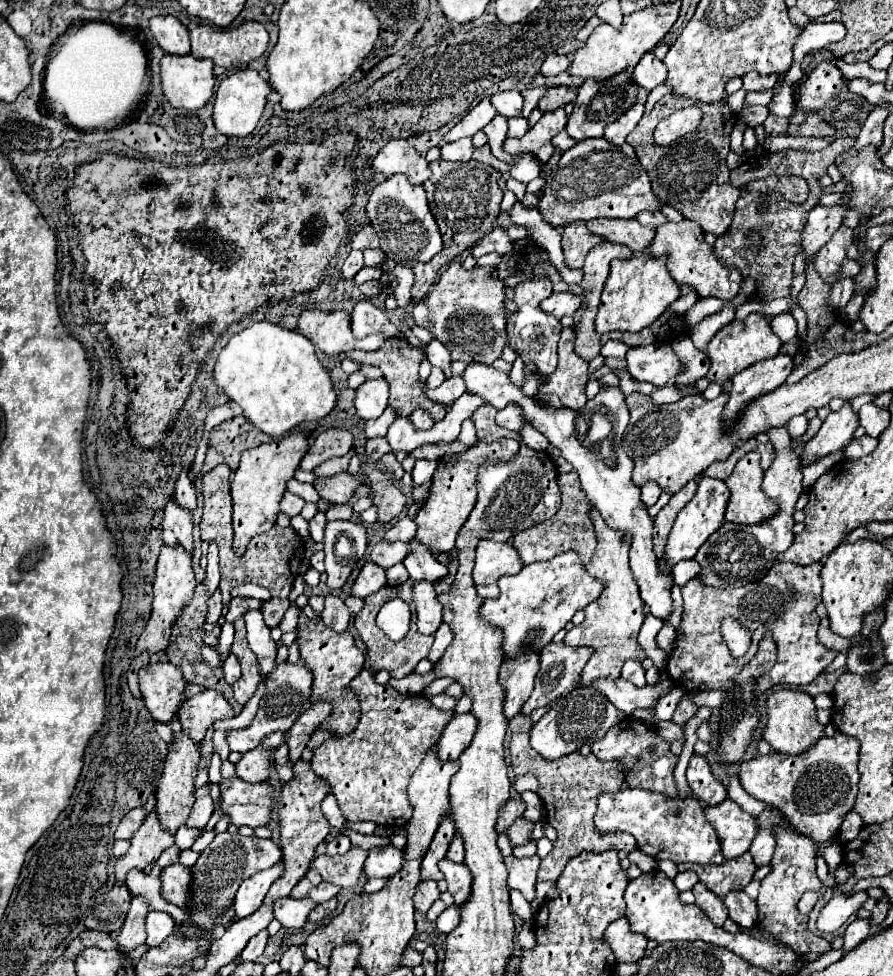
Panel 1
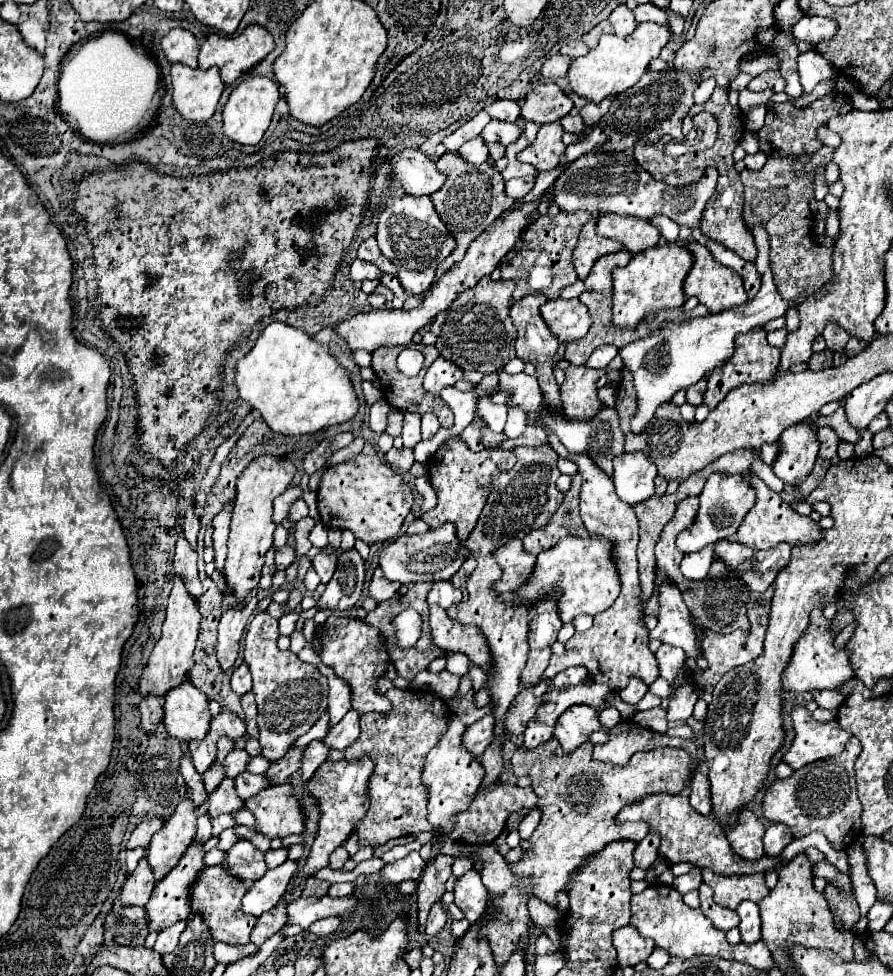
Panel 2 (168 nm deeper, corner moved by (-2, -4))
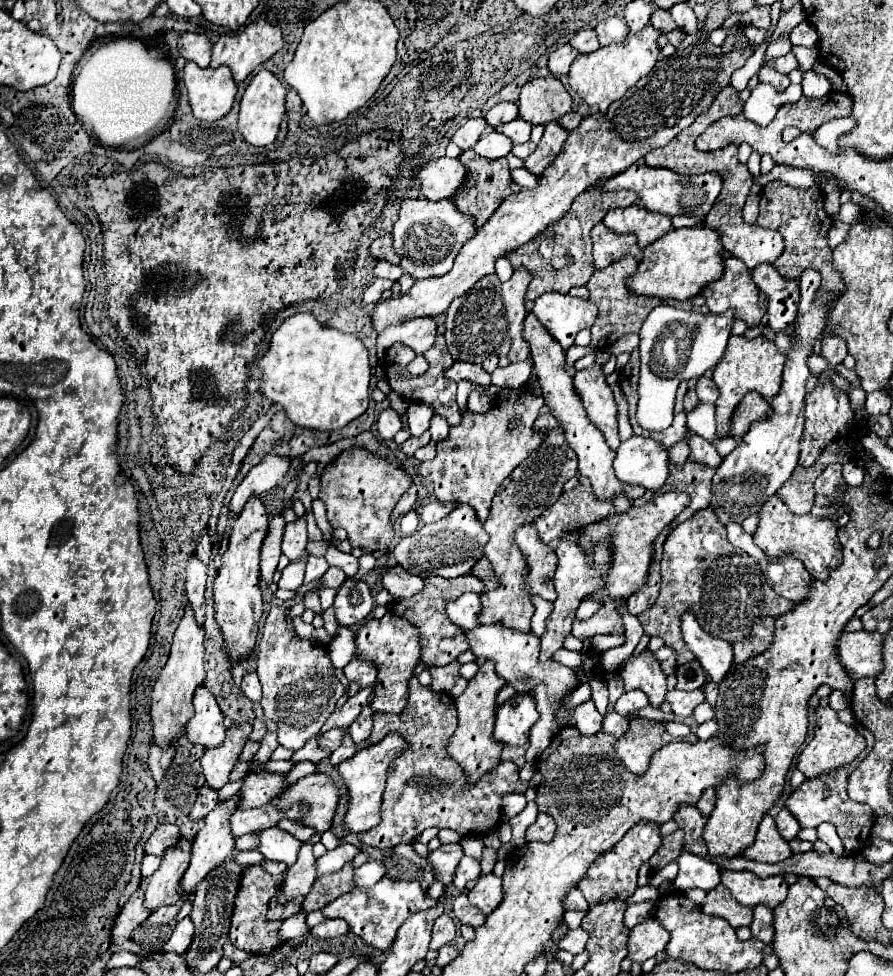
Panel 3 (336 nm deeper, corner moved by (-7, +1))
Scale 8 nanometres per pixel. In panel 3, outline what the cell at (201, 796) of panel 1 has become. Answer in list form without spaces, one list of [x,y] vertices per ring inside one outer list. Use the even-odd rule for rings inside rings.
[[[249,772],[243,778],[243,786],[239,790],[239,808],[257,808],[271,802],[285,788],[283,774],[269,772]]]

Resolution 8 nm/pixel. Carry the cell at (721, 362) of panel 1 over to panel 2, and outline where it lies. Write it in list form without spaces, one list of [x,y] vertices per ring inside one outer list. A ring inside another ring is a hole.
[[[752,329],[750,333],[736,337],[734,355],[728,359],[728,363],[722,369],[708,375],[708,389],[704,393],[704,403],[710,409],[714,409],[732,389],[736,389],[744,383],[768,383],[768,381],[772,381],[776,377],[778,363],[780,363],[780,349],[768,345],[766,333],[762,329]]]

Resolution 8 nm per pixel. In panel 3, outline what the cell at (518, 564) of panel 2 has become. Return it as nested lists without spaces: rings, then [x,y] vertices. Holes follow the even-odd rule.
[[[525,524],[517,530],[515,544],[519,546],[527,562],[527,590],[553,602],[553,572],[557,568],[555,552],[547,544],[541,544],[541,540],[537,540],[537,530],[533,524]]]

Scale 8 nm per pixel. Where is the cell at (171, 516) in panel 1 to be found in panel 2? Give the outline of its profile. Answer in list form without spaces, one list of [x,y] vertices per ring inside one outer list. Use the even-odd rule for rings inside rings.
[[[180,535],[178,543],[176,543],[176,555],[174,555],[174,571],[178,577],[182,577],[190,597],[194,597],[196,601],[202,595],[202,583],[198,579],[198,567],[196,567],[198,555],[196,551],[190,547],[190,543]]]

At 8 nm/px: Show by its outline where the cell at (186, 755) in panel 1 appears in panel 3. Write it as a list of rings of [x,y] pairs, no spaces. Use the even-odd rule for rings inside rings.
[[[179,838],[179,842],[165,850],[159,868],[149,878],[145,888],[145,906],[153,912],[165,904],[177,904],[179,880],[191,860],[191,840]]]

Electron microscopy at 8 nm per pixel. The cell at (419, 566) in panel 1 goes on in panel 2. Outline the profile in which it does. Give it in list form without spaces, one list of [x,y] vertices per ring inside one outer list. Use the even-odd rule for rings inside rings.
[[[450,581],[434,583],[432,591],[428,593],[428,605],[440,605],[442,609],[448,609],[460,601],[462,601],[460,589],[456,589]]]

